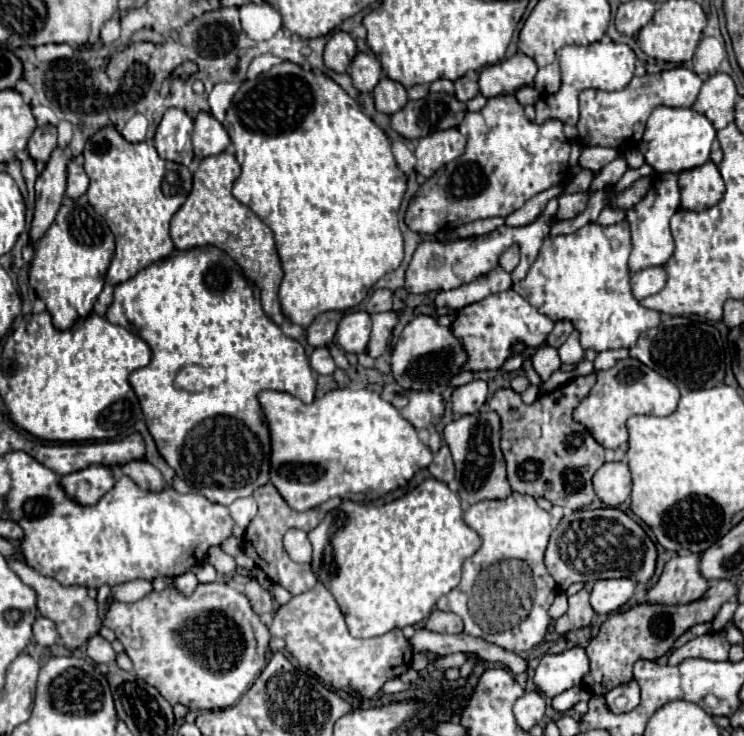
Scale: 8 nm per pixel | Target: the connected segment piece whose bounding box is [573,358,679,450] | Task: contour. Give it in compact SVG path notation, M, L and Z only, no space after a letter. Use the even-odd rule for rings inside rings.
M635 358L619 360L613 368L597 372L597 384L589 392L589 396L575 408L575 420L581 422L591 436L605 448L619 448L627 444L627 420L635 414L651 414L651 416L669 416L675 412L679 404L679 388L671 384L659 372L639 364Z

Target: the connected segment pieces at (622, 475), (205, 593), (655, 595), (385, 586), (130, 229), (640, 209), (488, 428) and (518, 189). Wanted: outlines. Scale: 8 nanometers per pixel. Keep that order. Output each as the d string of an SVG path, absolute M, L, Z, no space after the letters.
M605 462L593 476L593 488L603 504L623 504L631 494L631 470L627 462Z
M225 582L199 584L187 598L169 586L163 590L163 596L159 596L159 592L149 592L133 604L115 600L107 610L105 626L111 628L123 644L139 678L155 686L169 704L183 704L191 710L223 710L233 706L265 668L267 648L257 648L249 600Z
M687 554L671 558L657 584L647 592L647 602L663 604L687 604L699 600L707 592L709 582L701 574L701 554Z
M435 478L421 482L413 492L383 506L343 500L339 508L327 512L325 520L309 532L309 540L313 544L311 568L337 600L355 638L375 638L395 628L419 624L433 612L437 600L459 584L465 558L473 556L481 546L479 534L463 522L459 496Z
M111 126L89 138L83 158L85 172L91 180L87 190L89 204L107 220L115 236L117 248L107 270L107 284L117 286L133 278L145 266L167 258L175 250L169 236L169 222L189 196L193 174L183 164L171 164L159 158L155 146L149 142L127 142Z
M657 174L653 178L653 184L645 198L637 202L627 212L627 222L631 224L631 240L633 250L629 258L629 270L637 272L649 266L663 266L675 252L675 240L671 236L669 220L679 210L679 186L677 186L677 174Z
M483 406L475 414L461 416L459 420L453 420L445 426L443 438L451 448L455 470L457 470L457 484L459 484L459 496L461 500L467 500L469 504L481 502L481 500L501 500L511 494L507 476L505 476L505 460L501 452L501 420L495 410L489 406Z
M513 94L489 98L483 110L467 112L458 129L467 138L465 154L443 166L441 172L437 172L437 178L433 174L433 178L429 178L419 188L419 192L411 198L407 206L405 224L417 234L437 234L437 230L451 230L479 218L507 218L535 194L567 180L569 140L563 134L563 124L557 120L549 120L545 124L529 122L525 118L523 106Z

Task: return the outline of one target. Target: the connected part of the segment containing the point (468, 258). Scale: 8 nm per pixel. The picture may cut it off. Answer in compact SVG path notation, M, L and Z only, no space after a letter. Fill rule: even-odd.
M552 198L547 204L547 208L543 210L543 214L521 228L511 228L511 226L501 226L491 234L485 236L475 236L475 238L465 238L465 240L457 240L457 242L449 242L449 244L441 244L441 242L421 242L413 254L413 260L407 268L407 280L405 280L405 290L411 294L423 294L423 292L439 292L439 290L451 290L457 288L461 284L469 284L471 280L477 280L479 276L495 270L499 266L499 256L511 248L511 246L519 246L521 252L521 262L513 272L513 282L519 282L525 278L529 266L535 262L539 248L545 240L545 236L549 236L549 228L551 228L551 218L555 216L558 209L558 198Z

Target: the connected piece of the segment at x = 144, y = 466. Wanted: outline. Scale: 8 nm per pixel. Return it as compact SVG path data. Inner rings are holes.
M131 460L127 464L121 464L119 470L125 476L133 478L139 484L139 488L143 488L143 490L159 492L159 490L165 488L165 482L163 482L161 472L155 466L151 466L149 462L145 462L145 460Z

